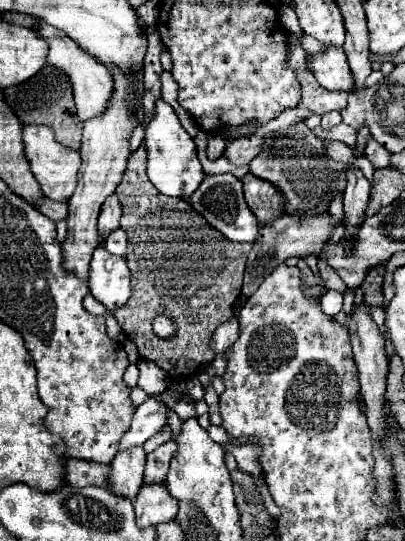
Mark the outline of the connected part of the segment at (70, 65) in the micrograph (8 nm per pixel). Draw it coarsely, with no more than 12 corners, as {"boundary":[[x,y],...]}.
{"boundary":[[40,21],[48,63],[72,79],[78,119],[100,117],[114,91],[106,65]]}

